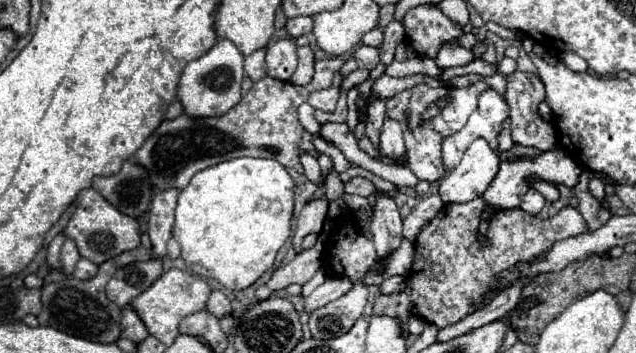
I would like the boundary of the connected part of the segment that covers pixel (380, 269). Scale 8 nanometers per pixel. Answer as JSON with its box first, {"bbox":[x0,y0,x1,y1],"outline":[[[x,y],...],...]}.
{"bbox":[361,238,413,286],"outline":[[[403,238],[401,246],[397,250],[393,250],[391,254],[387,254],[385,258],[377,260],[377,264],[367,270],[367,274],[361,278],[361,282],[379,286],[383,280],[387,280],[391,276],[405,276],[411,268],[411,262],[413,262],[413,242]]]}

